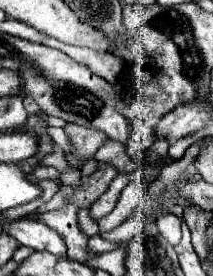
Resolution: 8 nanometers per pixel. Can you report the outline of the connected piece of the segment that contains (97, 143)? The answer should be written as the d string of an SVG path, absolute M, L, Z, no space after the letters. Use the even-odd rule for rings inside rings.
M68 124L66 128L66 134L70 136L70 140L72 140L72 144L74 144L74 150L70 152L70 154L66 154L66 158L68 158L68 162L74 166L74 168L78 168L78 162L80 160L88 160L88 158L92 158L94 156L94 152L96 152L96 148L100 148L102 146L102 142L106 140L106 136L102 136L102 132L98 132L98 130L88 130L88 128L82 128L82 126L74 126L74 124Z

